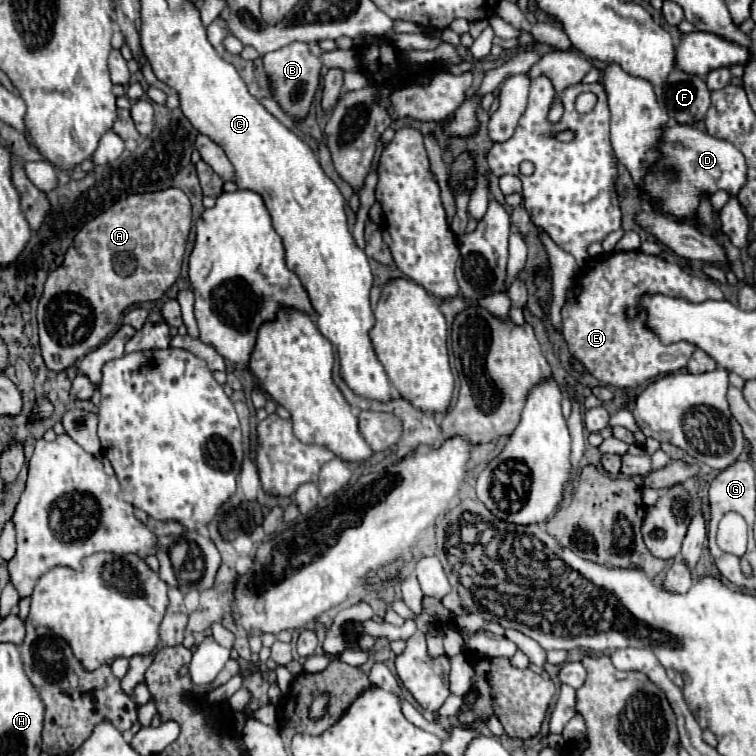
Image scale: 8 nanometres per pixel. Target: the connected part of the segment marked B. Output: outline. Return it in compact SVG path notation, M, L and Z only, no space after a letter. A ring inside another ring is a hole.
M290 43L288 47L282 47L274 53L268 53L262 57L264 61L264 71L266 77L270 81L270 91L272 91L272 99L278 103L278 107L292 117L294 121L302 121L306 119L310 105L314 101L318 83L320 83L320 67L322 61L318 57L314 57L308 49L308 43Z

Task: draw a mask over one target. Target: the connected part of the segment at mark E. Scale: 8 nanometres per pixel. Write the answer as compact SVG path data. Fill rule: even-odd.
M642 251L614 253L610 257L592 259L586 265L582 277L576 277L576 281L582 285L578 301L566 301L566 305L562 307L564 339L570 353L584 363L590 375L594 375L602 385L618 389L636 389L658 375L668 375L684 369L696 349L694 345L684 341L662 345L658 337L644 327L644 313L634 321L626 319L626 307L636 305L642 293L684 297L694 303L724 299L720 287L712 279L700 279L686 273L676 263L668 263L662 257L646 255Z

